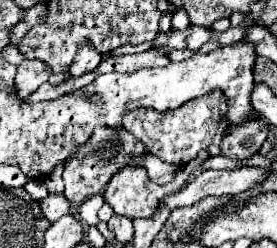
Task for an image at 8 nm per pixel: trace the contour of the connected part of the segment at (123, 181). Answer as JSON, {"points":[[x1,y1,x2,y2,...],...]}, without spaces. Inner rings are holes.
{"points":[[207,149,201,150,197,157,189,162,171,182,161,184,161,186,149,180,145,168,141,168,141,166,125,166,121,172,117,172,117,174,113,176,113,180,109,180,109,184,107,184,105,192,103,192,103,198,105,198,105,202,115,210,115,214,123,214,123,216,129,216,129,218,133,218,133,220,135,220,135,218,151,218,153,212,157,210,159,202,161,202,165,196,169,196,169,194,181,190,183,184,185,184,185,180,188,179,192,172,202,172,201,164,208,157]]}

